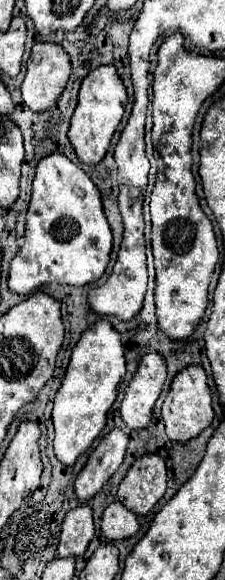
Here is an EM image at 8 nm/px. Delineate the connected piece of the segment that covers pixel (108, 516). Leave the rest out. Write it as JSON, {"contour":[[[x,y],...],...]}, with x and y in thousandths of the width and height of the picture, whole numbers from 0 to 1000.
{"contour":[[[529,864],[493,867],[449,891],[449,919],[476,933],[538,933],[573,929],[618,916],[609,909],[609,888],[573,878],[556,878]]]}

